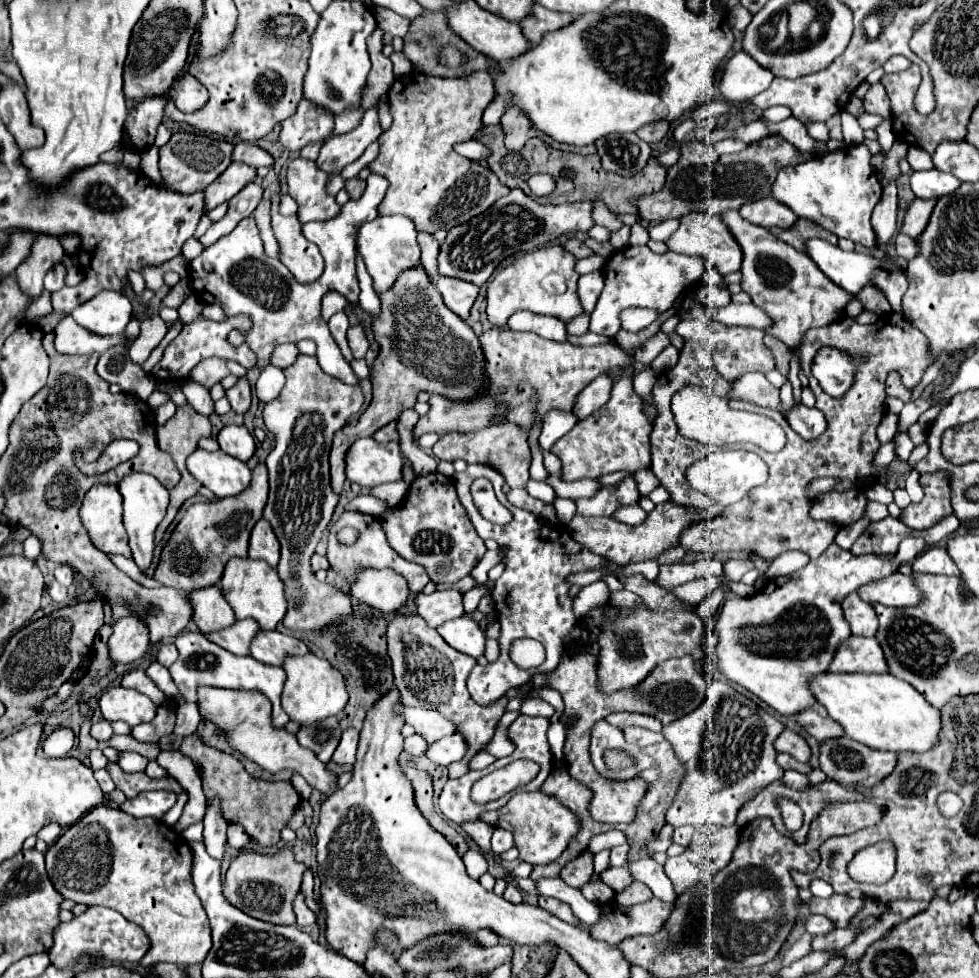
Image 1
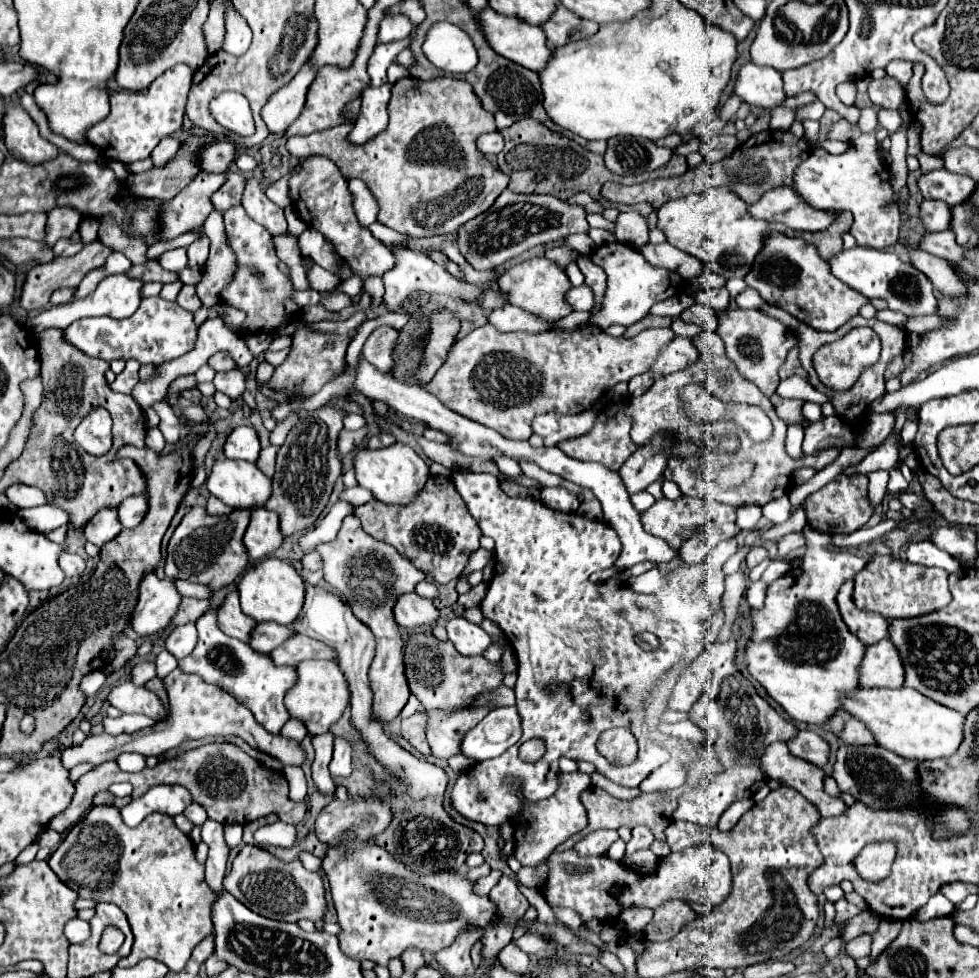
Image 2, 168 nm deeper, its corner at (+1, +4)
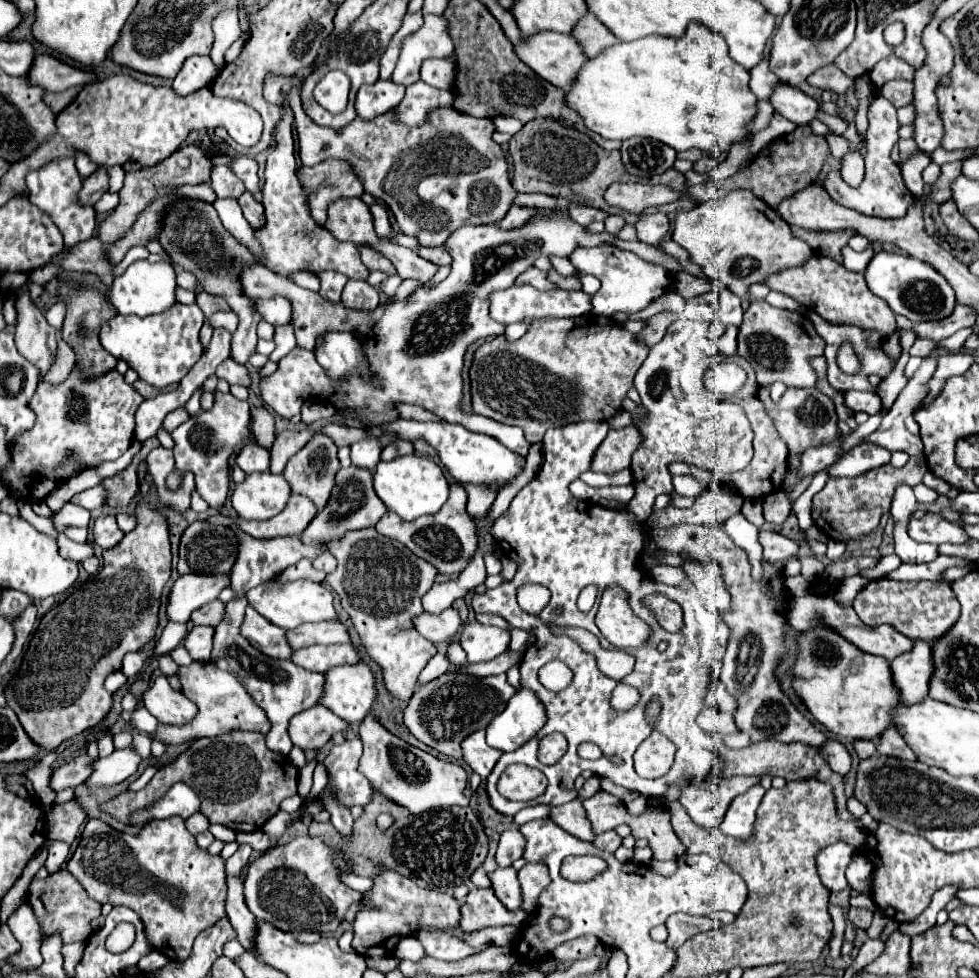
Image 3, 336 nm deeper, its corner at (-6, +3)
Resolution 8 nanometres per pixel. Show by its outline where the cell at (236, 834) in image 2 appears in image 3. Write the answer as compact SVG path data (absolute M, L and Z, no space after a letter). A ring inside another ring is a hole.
M240 845L238 851L230 859L226 859L226 875L240 877L242 867L248 863L250 855L252 855L252 847L250 845Z

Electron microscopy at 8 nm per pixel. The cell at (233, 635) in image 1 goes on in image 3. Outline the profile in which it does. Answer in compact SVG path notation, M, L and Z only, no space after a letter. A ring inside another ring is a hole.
M322 621L306 623L298 629L288 631L288 641L292 649L302 649L310 645L332 645L332 643L350 643L350 635L340 621Z

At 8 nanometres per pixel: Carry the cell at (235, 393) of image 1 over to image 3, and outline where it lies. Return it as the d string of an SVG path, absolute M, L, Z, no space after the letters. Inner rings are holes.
M226 359L218 369L216 369L216 375L220 379L226 379L230 385L250 385L250 377L248 377L248 369L246 365L238 365L238 361L234 359Z

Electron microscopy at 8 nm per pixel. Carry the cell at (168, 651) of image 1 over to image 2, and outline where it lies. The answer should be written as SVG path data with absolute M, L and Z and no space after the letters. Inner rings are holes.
M185 624L185 626L177 626L165 640L165 648L177 658L185 658L193 652L197 644L197 630L193 624Z

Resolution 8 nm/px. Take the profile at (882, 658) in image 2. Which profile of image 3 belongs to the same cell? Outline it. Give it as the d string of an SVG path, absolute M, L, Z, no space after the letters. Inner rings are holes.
M916 641L912 651L896 657L890 667L904 703L916 705L928 697L930 677L934 675L934 657L930 643Z

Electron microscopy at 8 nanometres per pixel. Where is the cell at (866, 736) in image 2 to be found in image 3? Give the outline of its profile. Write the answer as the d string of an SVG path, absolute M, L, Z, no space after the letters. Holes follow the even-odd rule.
M888 729L880 741L878 741L878 753L880 755L888 755L888 757L898 757L898 759L906 759L906 761L916 761L914 751L906 745L904 737L898 733L898 729Z

